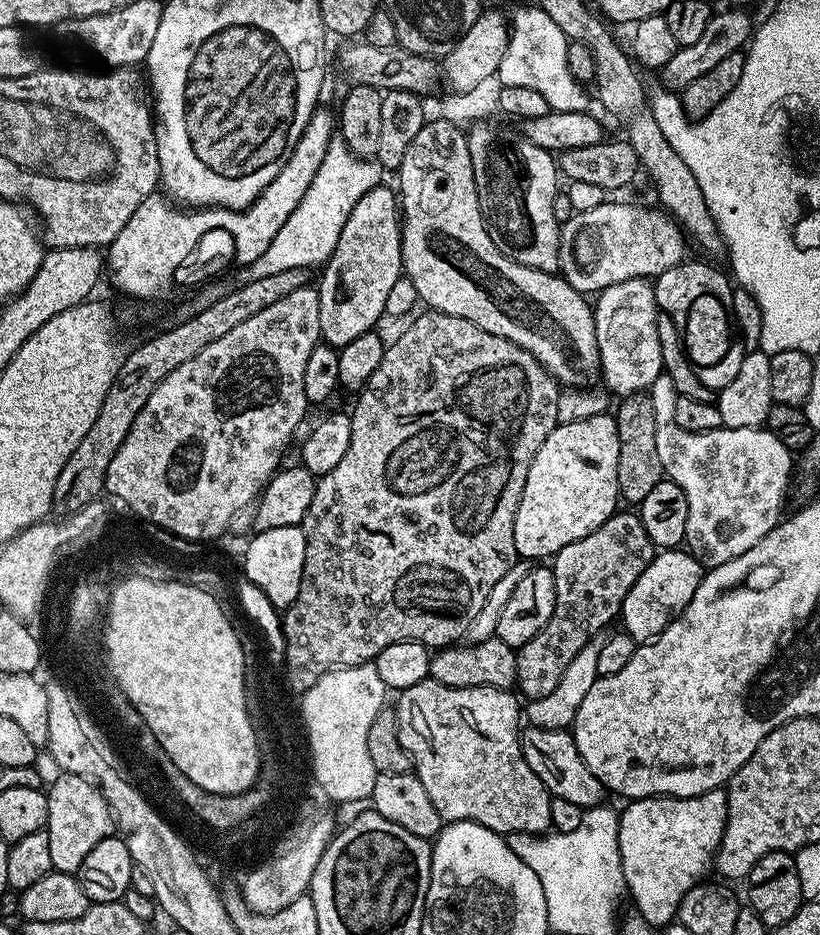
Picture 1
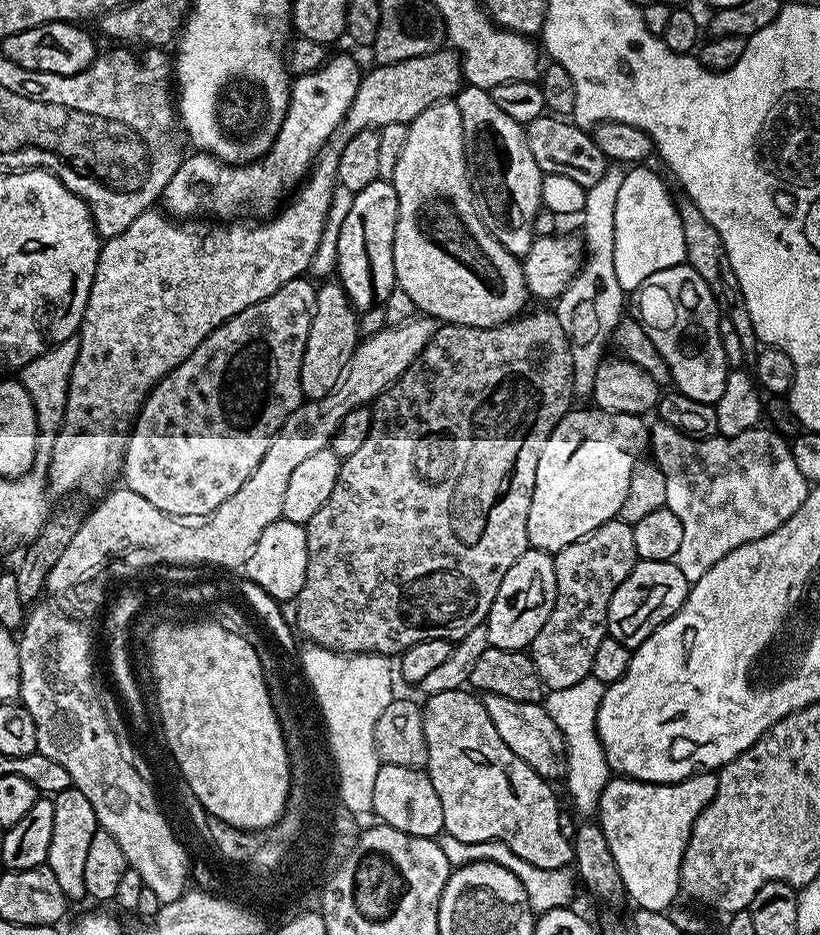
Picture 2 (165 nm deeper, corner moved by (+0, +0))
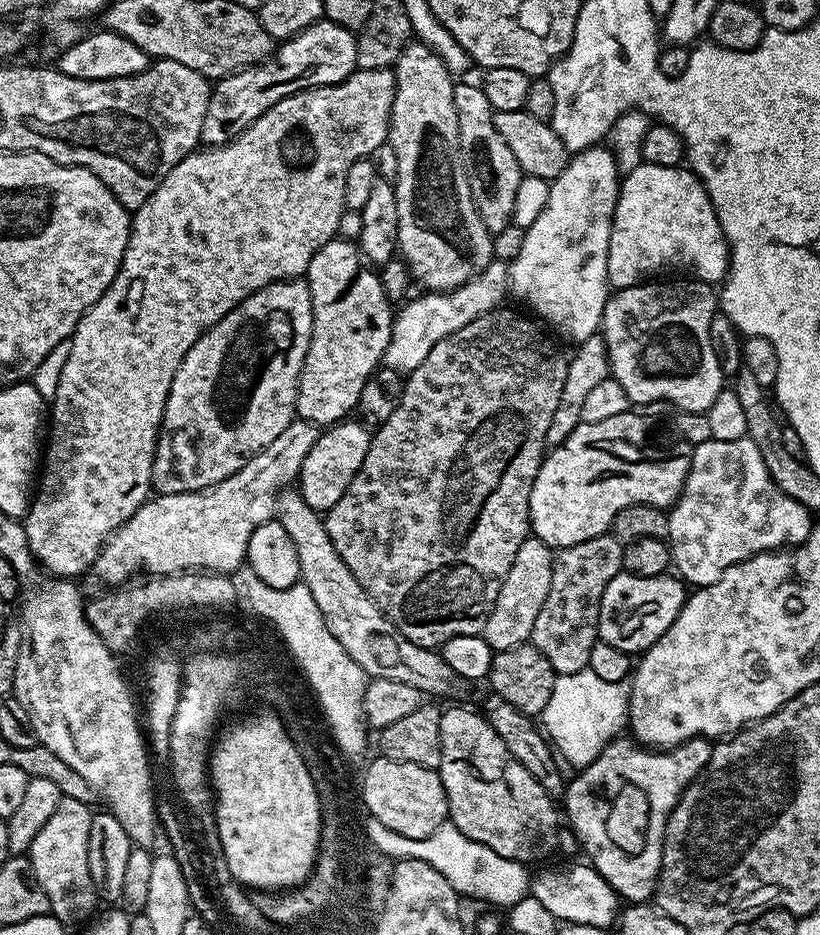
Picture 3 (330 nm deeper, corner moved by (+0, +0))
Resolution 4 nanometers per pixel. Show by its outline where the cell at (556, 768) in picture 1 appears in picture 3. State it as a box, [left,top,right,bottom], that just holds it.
[275,490,462,696]

